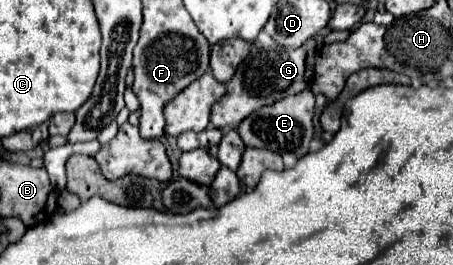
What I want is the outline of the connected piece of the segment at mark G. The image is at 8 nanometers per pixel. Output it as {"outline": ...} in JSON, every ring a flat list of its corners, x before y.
{"outline":[[309,39,299,49,285,49,281,45,275,45,271,49,257,49,251,55,247,55,247,59,243,59,243,63,237,67,233,79,227,83,225,97,213,105,211,123,219,129,239,125,249,113,265,105,271,105,281,97,297,95,309,89,313,77,315,53,317,53,317,43,315,39]]}

